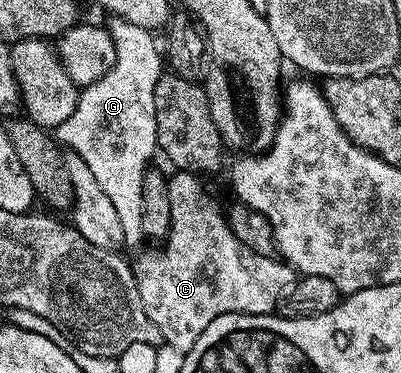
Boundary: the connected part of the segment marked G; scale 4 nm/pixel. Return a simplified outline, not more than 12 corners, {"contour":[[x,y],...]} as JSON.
{"contour":[[121,17],[116,62],[55,130],[142,243],[165,58]]}

